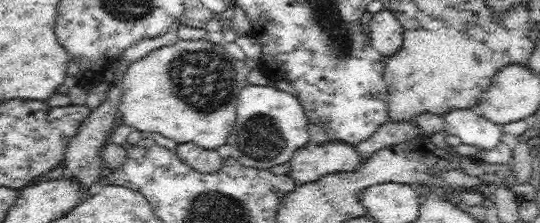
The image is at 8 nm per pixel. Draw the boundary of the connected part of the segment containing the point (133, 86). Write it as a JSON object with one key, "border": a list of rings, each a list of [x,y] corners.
{"border":[[[207,38],[177,39],[172,45],[150,51],[126,68],[118,111],[122,112],[122,120],[126,125],[140,132],[151,132],[153,135],[158,133],[178,144],[193,142],[201,148],[217,149],[226,144],[229,134],[234,130],[235,102],[240,90],[248,84],[247,78],[251,70],[245,65],[245,61],[234,58],[223,44],[213,43]]]}

